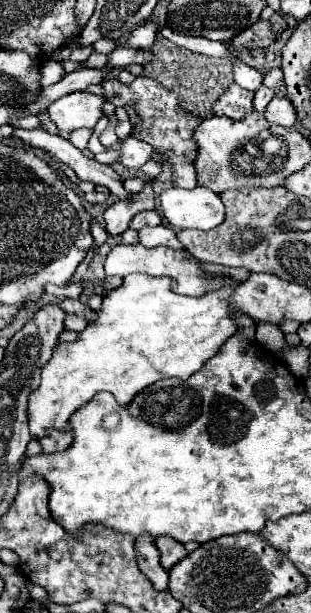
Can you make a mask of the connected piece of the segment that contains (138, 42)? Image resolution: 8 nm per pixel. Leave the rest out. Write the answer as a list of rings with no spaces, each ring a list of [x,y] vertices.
[[[148,21],[146,25],[140,25],[134,29],[134,33],[126,39],[126,43],[122,47],[132,49],[150,49],[156,41],[156,27],[152,21]]]

